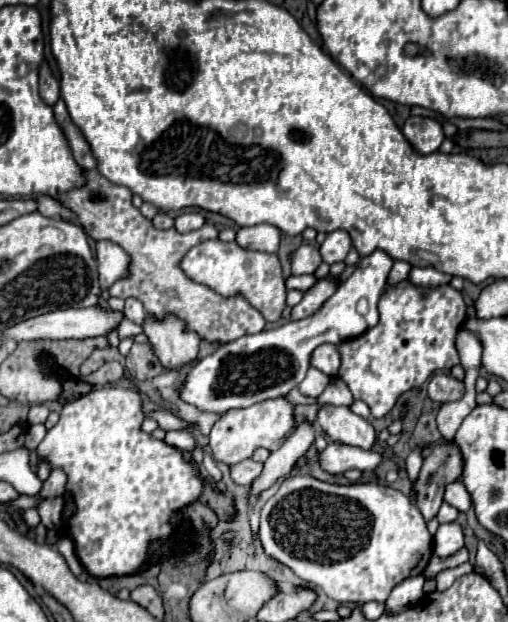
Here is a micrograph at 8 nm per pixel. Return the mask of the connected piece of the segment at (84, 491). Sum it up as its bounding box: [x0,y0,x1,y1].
[36,386,202,578]

